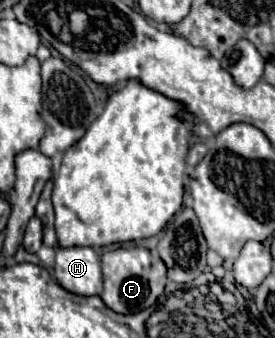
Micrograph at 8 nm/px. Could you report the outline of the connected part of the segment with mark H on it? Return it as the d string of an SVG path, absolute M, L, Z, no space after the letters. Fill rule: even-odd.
M90 246L56 248L56 280L70 292L80 296L102 294L100 256Z

